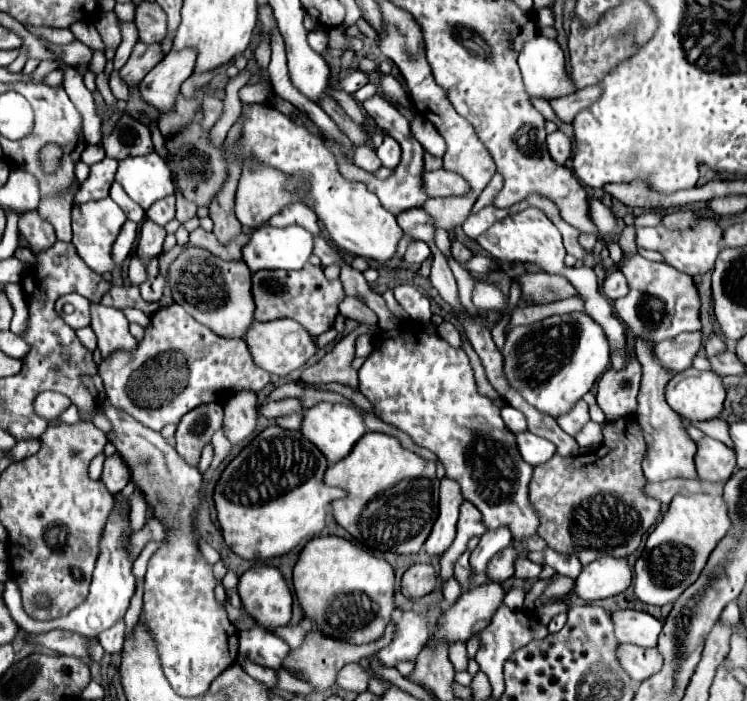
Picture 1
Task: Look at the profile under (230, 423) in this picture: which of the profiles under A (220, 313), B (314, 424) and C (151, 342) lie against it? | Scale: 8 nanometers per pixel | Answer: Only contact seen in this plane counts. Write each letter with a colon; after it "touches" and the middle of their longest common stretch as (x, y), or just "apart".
A: apart
B: apart
C: touches (241, 390)

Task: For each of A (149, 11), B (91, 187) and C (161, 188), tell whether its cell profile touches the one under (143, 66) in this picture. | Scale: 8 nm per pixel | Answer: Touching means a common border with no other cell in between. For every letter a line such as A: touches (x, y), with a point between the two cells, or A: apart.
A: touches (148, 44)
B: apart
C: apart

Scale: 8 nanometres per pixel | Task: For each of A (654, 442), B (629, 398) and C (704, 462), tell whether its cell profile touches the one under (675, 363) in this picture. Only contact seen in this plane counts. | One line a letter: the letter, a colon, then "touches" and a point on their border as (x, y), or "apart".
A: touches (658, 363)
B: apart
C: apart

